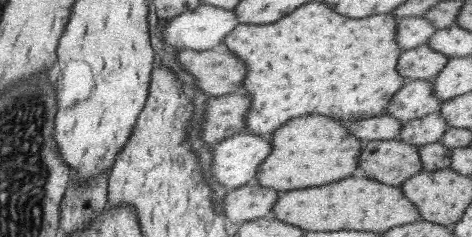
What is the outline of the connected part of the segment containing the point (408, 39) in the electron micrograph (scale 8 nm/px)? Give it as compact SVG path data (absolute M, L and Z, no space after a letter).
M424 16L402 17L396 24L395 41L403 51L410 50L426 44L437 30Z

